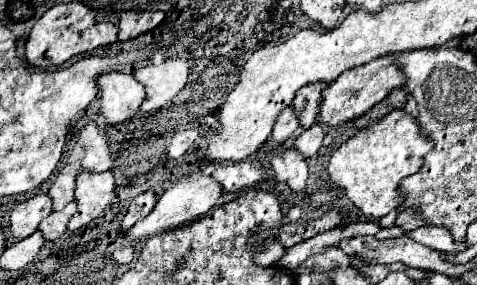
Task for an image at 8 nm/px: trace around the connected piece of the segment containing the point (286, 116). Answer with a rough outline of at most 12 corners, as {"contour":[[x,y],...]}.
{"contour":[[287,106],[273,126],[275,142],[293,138],[299,128],[295,112]]}

